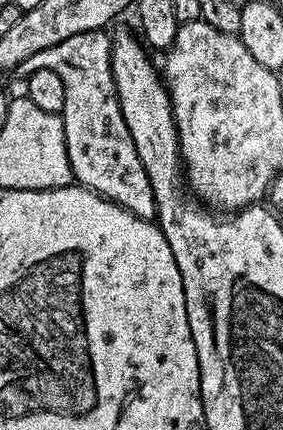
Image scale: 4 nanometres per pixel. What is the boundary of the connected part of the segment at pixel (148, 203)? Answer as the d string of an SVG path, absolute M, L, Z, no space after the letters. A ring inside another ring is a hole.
M105 30L82 31L82 35L62 39L58 47L46 47L46 51L30 55L30 59L20 65L18 73L26 79L34 71L49 69L61 77L62 87L66 87L62 120L68 127L84 125L84 141L69 139L66 143L75 184L92 189L99 197L121 205L134 215L152 219L156 215L154 191L146 167L142 167L142 159L138 159L138 151L134 151L130 127L126 127L126 119L122 119L122 107L118 103L110 67L111 50L112 40Z

